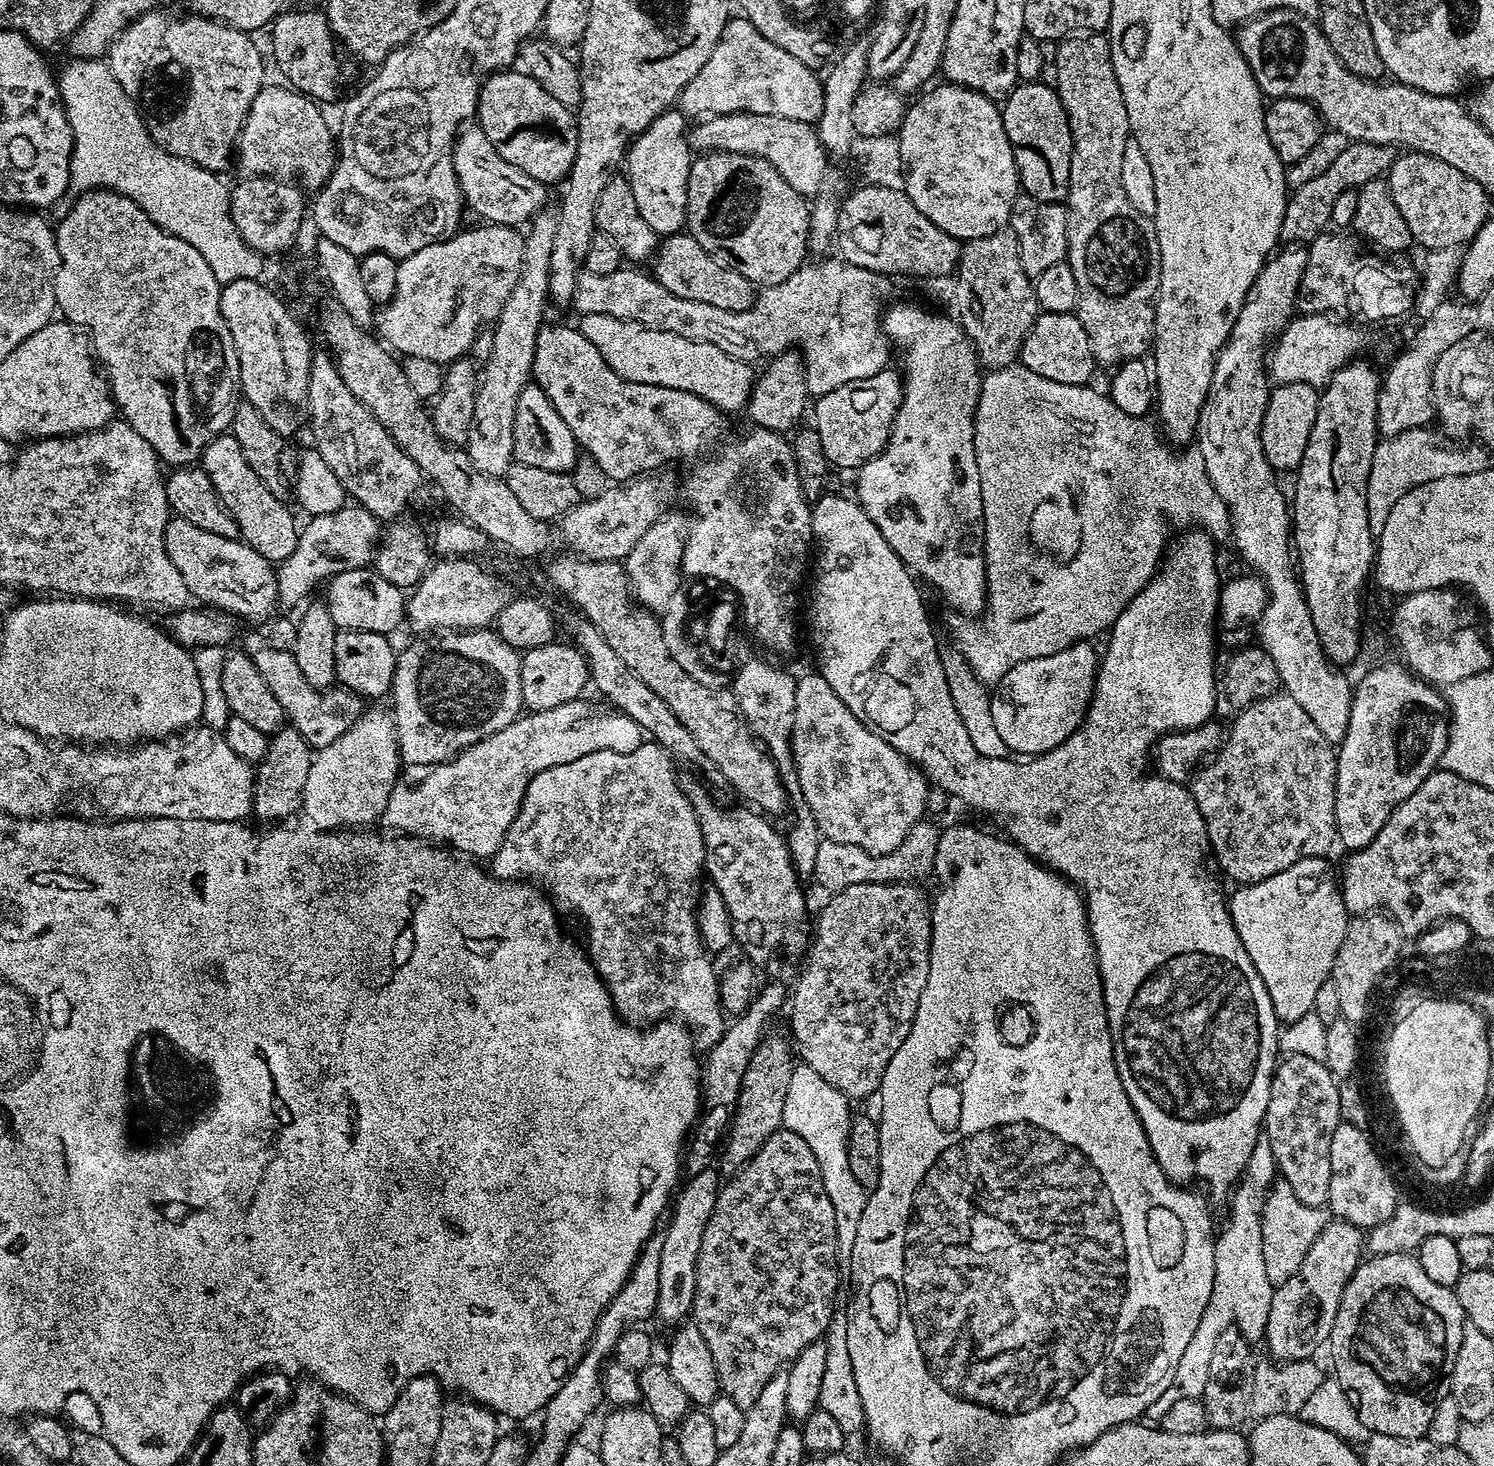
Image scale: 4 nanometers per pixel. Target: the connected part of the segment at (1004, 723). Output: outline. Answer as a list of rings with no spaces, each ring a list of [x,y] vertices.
[[[1084,642],[1071,644],[1066,650],[1058,650],[1058,654],[1018,662],[995,684],[991,693],[994,726],[998,726],[998,735],[1001,736],[1002,742],[1006,742],[1009,753],[1020,758],[1040,756],[1057,748],[1084,723],[1084,716],[1096,689],[1098,671],[1098,652],[1087,648],[1088,646]]]

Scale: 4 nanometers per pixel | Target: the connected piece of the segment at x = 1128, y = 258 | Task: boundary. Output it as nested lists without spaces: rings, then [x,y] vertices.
[[[1089,32],[1087,34],[1073,34],[1056,44],[1056,80],[1054,87],[1062,106],[1066,110],[1066,118],[1070,126],[1072,135],[1072,157],[1070,158],[1070,182],[1068,183],[1068,195],[1066,197],[1066,207],[1068,210],[1068,254],[1067,261],[1070,270],[1074,270],[1074,282],[1078,282],[1078,302],[1076,303],[1074,314],[1082,322],[1082,330],[1086,330],[1086,338],[1090,338],[1090,350],[1094,354],[1097,365],[1101,369],[1115,369],[1127,360],[1139,360],[1149,351],[1152,343],[1152,323],[1156,313],[1156,286],[1158,283],[1158,264],[1154,259],[1154,236],[1150,231],[1146,218],[1130,206],[1130,198],[1126,198],[1126,190],[1122,190],[1122,153],[1126,151],[1126,142],[1130,139],[1128,130],[1128,119],[1126,118],[1126,102],[1122,102],[1122,90],[1118,86],[1118,78],[1114,74],[1114,66],[1110,58],[1110,46],[1107,35],[1099,32]]]

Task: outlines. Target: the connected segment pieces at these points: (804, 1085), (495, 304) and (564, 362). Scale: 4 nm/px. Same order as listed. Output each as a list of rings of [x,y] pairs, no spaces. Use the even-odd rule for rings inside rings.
[[[802,1062],[795,1065],[782,1109],[783,1127],[798,1134],[802,1142],[814,1150],[814,1158],[818,1158],[818,1166],[822,1170],[824,1189],[834,1206],[834,1216],[840,1216],[839,1240],[844,1240],[844,1244],[856,1237],[856,1227],[858,1222],[862,1222],[862,1210],[868,1201],[865,1188],[850,1170],[850,1158],[844,1160],[848,1155],[849,1126],[852,1121],[849,1105],[849,1097],[811,1070],[808,1064]]]
[[[507,224],[479,225],[481,228],[468,228],[457,231],[447,240],[426,246],[398,263],[398,286],[374,316],[374,332],[393,353],[401,357],[430,358],[447,366],[453,360],[459,360],[475,345],[476,336],[485,327],[499,318],[500,311],[510,298],[518,282],[522,262],[524,261],[524,236],[515,227]]]
[[[550,322],[543,325],[537,336],[531,379],[552,399],[554,410],[558,410],[558,414],[562,414],[562,422],[570,426],[570,434],[574,434],[577,445],[602,468],[607,479],[612,482],[627,482],[655,473],[655,468],[671,460],[692,460],[710,451],[728,428],[729,417],[698,394],[666,386],[630,382],[619,376],[602,358],[598,346],[585,338],[576,326],[563,328],[560,324]]]

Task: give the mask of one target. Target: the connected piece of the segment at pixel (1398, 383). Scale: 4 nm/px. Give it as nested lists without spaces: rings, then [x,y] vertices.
[[[1424,328],[1414,350],[1408,352],[1408,355],[1401,356],[1396,367],[1387,365],[1380,388],[1378,432],[1381,437],[1387,438],[1411,428],[1431,425],[1432,416],[1437,415],[1434,385],[1428,381],[1431,362],[1435,360],[1440,349],[1447,348],[1461,333],[1464,333],[1464,328]]]

